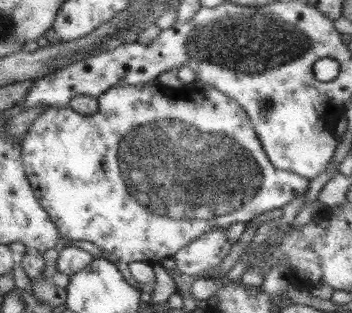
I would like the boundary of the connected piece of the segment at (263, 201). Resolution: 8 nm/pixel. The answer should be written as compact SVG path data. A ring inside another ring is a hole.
M154 82L144 85L113 87L106 90L97 100L98 112L92 116L79 114L69 107L49 106L45 108L20 139L21 162L24 166L24 172L26 172L26 178L34 191L34 196L38 199L42 209L46 210L50 219L56 224L61 238L68 241L89 240L101 250L110 252L116 258L116 266L122 272L124 280L130 286L134 286L136 290L142 290L142 288L141 284L132 278L129 271L128 264L131 262L140 261L152 265L160 263L204 233L210 230L224 230L239 222L248 223L259 215L267 213L268 210L280 208L292 202L294 198L302 196L308 189L310 179L300 176L294 171L282 171L269 162L246 112L236 100L218 90L202 89L202 98L198 94L198 100L196 100L192 96L186 96L178 89Z

